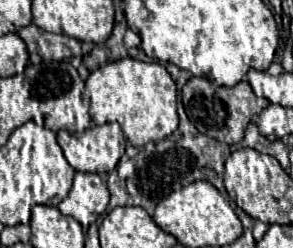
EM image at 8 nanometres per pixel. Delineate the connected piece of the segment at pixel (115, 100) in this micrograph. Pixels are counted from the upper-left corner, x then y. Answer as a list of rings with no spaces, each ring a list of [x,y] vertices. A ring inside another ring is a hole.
[[[122,58],[94,70],[85,81],[85,95],[90,99],[90,116],[94,124],[118,122],[126,140],[134,146],[158,142],[178,128],[176,84],[160,62],[140,62]]]

